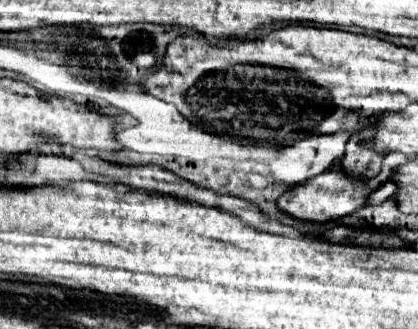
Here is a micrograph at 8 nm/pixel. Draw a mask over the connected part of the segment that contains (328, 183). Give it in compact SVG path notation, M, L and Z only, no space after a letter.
M333 167L313 179L309 179L303 185L291 187L277 199L277 207L299 219L299 221L315 221L315 223L327 223L327 221L337 221L345 215L351 215L359 207L363 207L373 191L373 181L363 181L363 179L351 179L347 177L339 167Z

